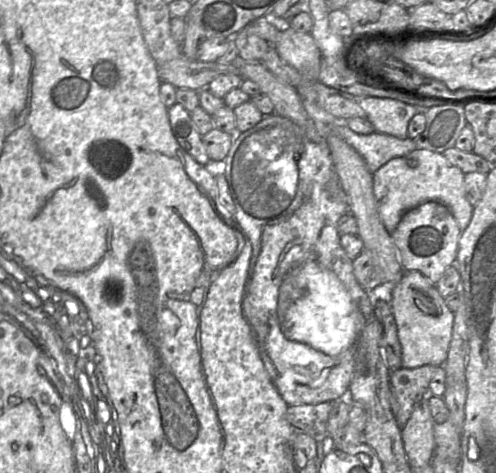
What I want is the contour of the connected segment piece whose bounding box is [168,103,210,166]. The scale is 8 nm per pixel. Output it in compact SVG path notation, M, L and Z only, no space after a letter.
M175 103L168 108L168 117L171 130L182 149L196 162L206 166L210 159L190 113L182 105Z

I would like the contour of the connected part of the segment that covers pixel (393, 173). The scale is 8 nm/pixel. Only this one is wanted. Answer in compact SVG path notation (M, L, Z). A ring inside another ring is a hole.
M415 149L395 157L373 173L373 193L380 219L392 234L403 215L425 201L438 201L448 207L461 231L469 225L473 207L465 197L464 173L453 166L442 153L427 149Z

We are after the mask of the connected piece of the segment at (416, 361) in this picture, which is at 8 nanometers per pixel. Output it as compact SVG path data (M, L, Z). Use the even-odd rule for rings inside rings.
M405 271L401 280L392 288L390 307L397 326L401 345L401 367L417 368L423 365L443 366L452 337L454 313L445 304L434 283L419 271Z

